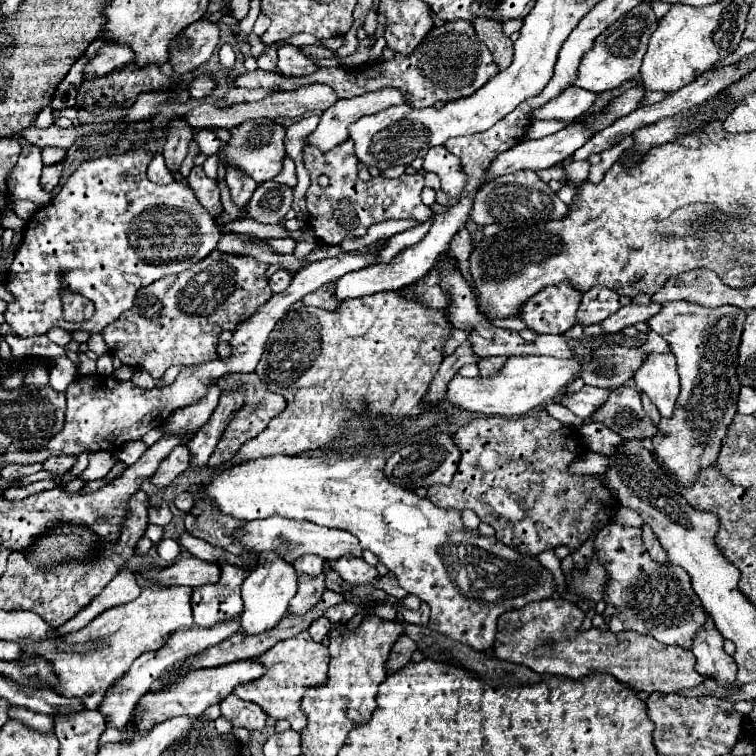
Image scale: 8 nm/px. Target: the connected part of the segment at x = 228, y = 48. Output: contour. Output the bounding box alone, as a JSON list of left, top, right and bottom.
[219,44,236,70]

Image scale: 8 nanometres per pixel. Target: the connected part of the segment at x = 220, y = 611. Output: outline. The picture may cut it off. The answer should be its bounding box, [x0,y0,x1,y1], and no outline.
[192,561,244,627]

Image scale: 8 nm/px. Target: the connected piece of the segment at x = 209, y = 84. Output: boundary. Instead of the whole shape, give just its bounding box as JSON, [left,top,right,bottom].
[190,73,216,99]

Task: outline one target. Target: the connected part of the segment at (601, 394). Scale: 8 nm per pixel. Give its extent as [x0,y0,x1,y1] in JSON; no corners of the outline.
[560,385,614,419]

